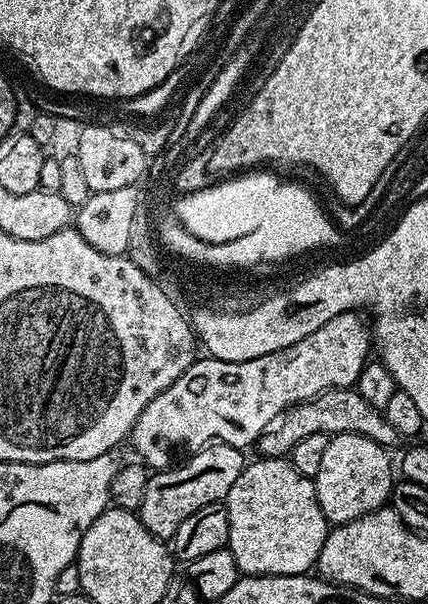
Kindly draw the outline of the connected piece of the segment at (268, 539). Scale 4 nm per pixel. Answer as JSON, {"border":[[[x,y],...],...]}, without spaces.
{"border":[[[289,460],[258,461],[262,462],[251,461],[246,469],[240,472],[240,480],[232,484],[230,495],[224,499],[230,519],[228,549],[232,552],[239,571],[246,576],[307,573],[317,563],[319,549],[324,548],[328,533],[328,523],[318,503],[314,480],[296,472]]]}

